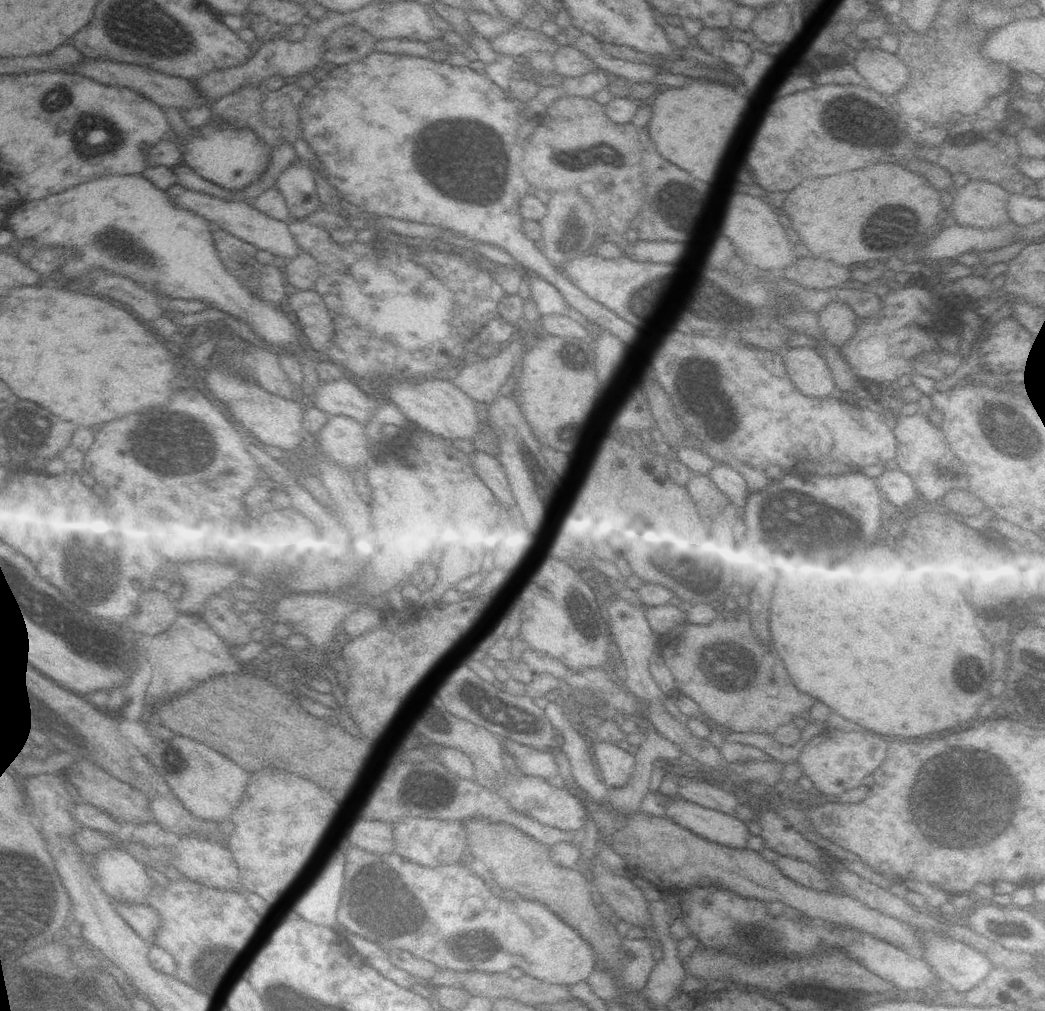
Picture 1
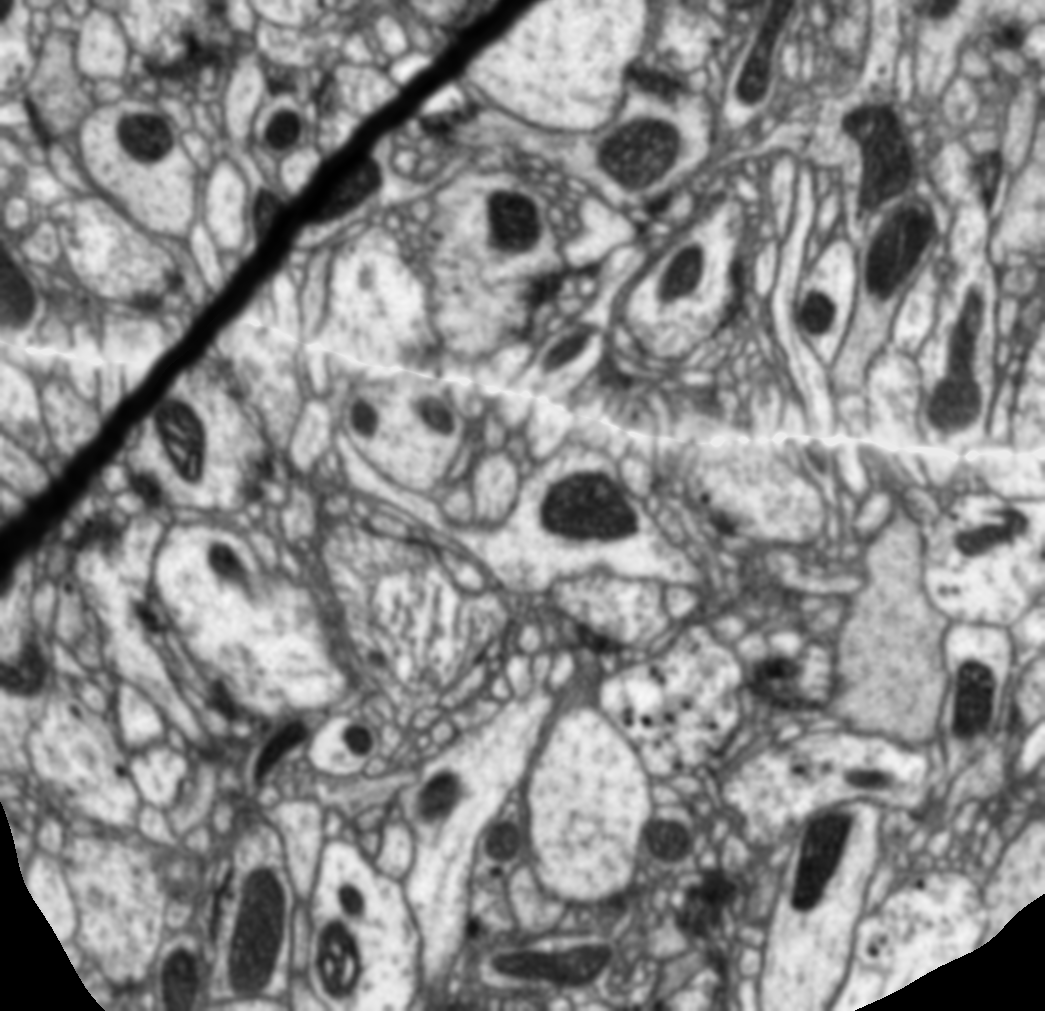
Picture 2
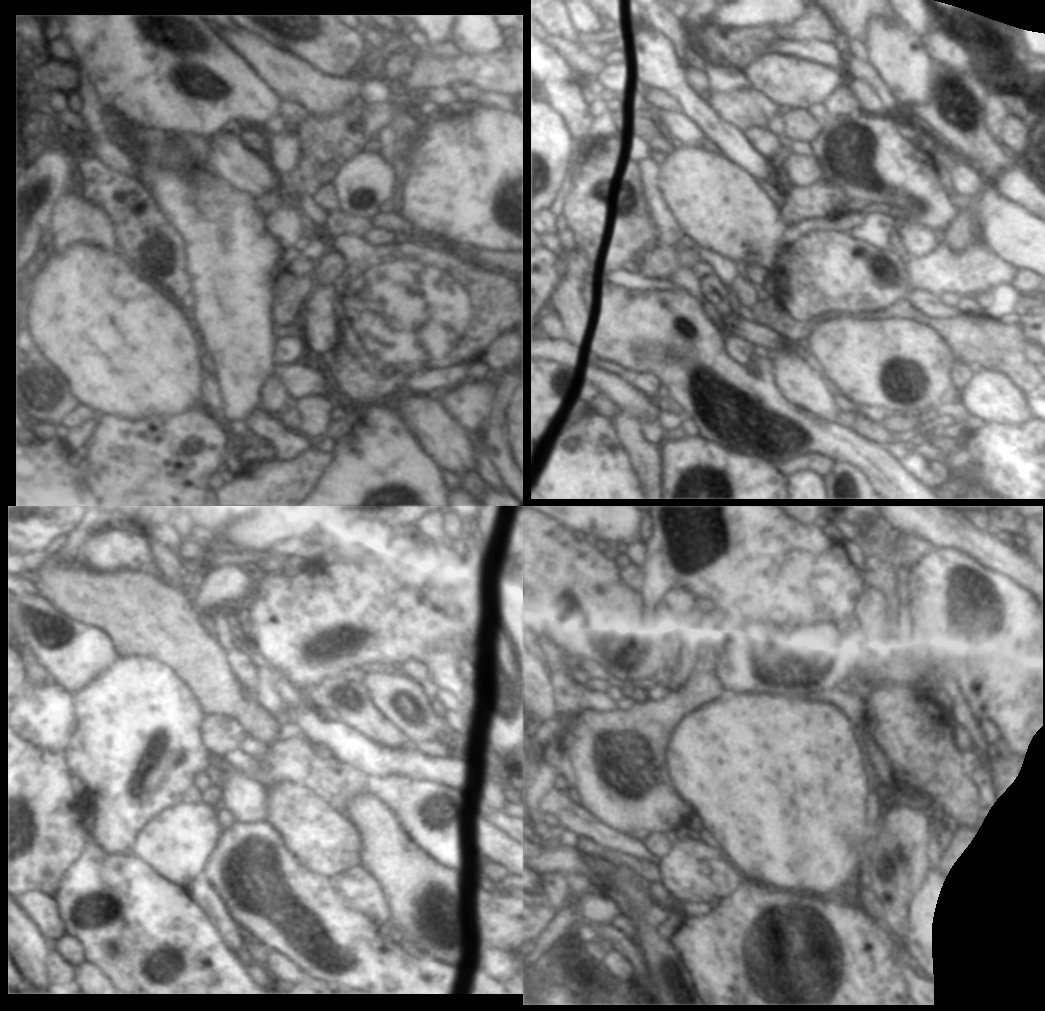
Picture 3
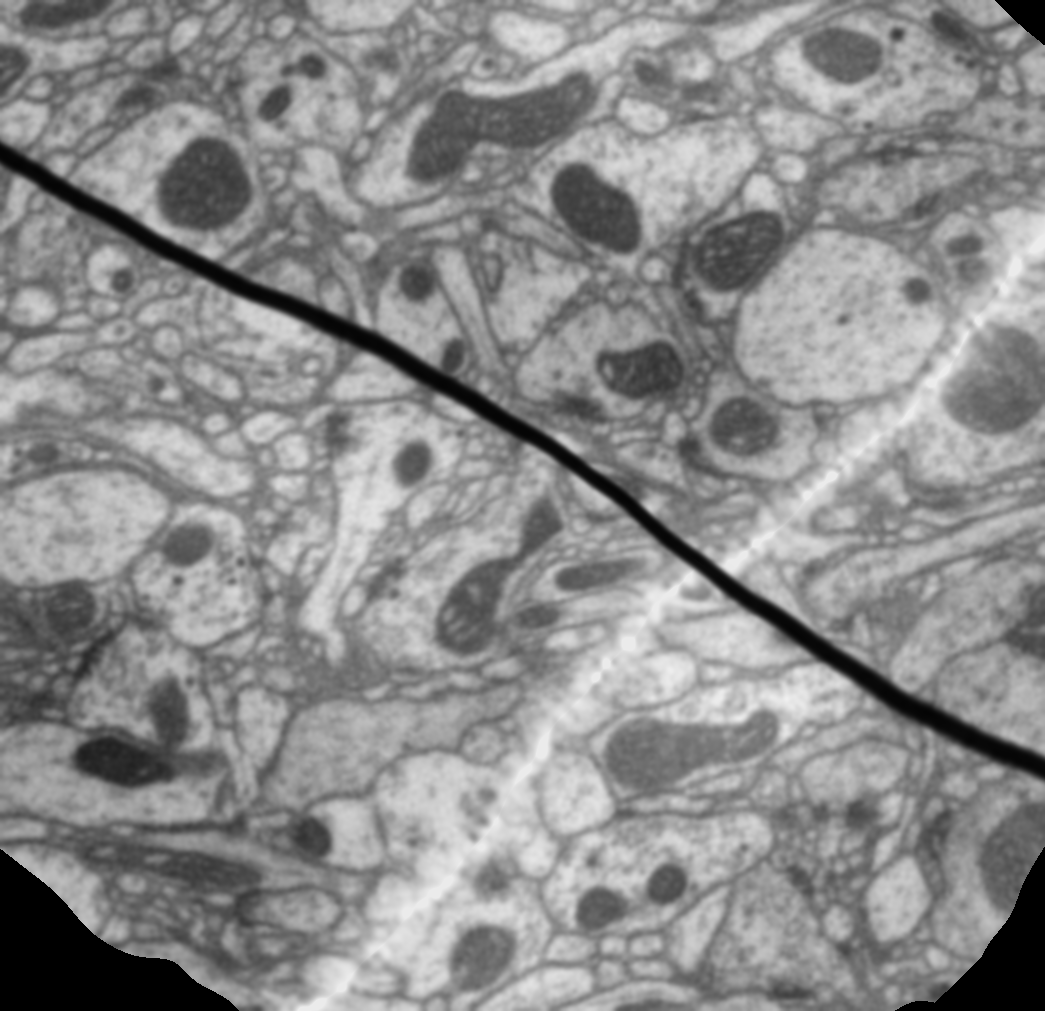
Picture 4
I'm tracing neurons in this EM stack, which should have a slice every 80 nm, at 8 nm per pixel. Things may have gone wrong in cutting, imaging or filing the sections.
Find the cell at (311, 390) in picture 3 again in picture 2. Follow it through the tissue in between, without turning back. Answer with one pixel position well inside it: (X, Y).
(517, 668)

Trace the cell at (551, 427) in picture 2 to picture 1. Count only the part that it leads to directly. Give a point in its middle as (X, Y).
(488, 467)

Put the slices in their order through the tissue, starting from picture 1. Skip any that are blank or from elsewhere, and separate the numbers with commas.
1, 4, 3, 2

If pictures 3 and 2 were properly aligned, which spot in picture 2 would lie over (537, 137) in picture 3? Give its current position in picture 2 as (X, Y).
(187, 581)

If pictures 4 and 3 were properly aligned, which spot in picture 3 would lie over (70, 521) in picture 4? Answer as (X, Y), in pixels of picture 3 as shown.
(113, 324)

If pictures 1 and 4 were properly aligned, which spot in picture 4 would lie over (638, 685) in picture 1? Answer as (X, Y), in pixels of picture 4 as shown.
(690, 496)

